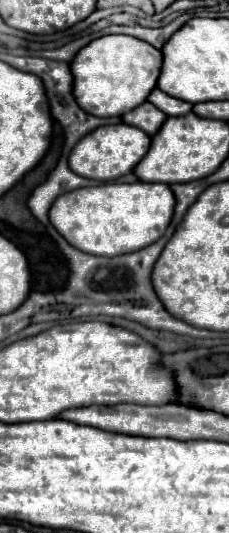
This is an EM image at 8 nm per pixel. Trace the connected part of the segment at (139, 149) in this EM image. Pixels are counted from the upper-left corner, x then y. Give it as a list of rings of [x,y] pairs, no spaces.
[[[115,124],[115,126],[103,126],[87,134],[79,144],[73,148],[69,156],[69,166],[75,174],[99,182],[113,182],[129,172],[135,170],[135,166],[145,158],[151,146],[151,136],[147,136],[141,128],[133,128],[129,124]]]

